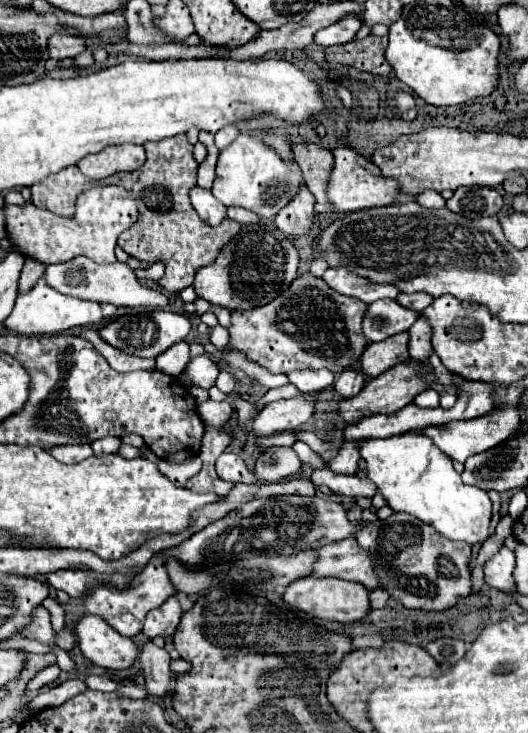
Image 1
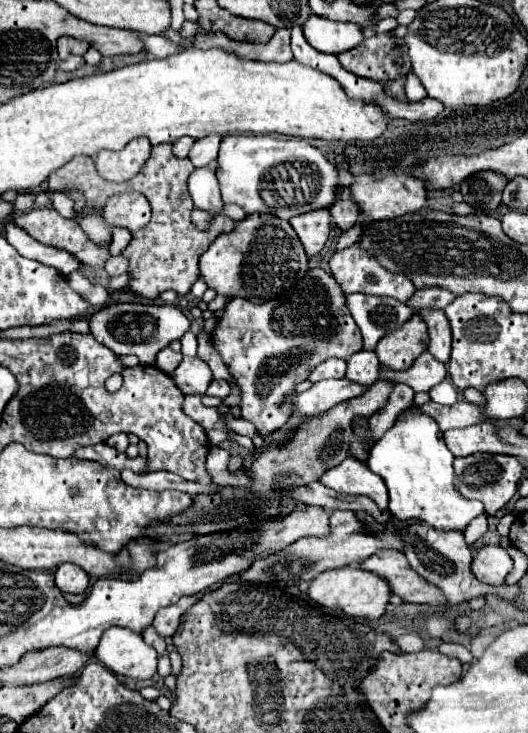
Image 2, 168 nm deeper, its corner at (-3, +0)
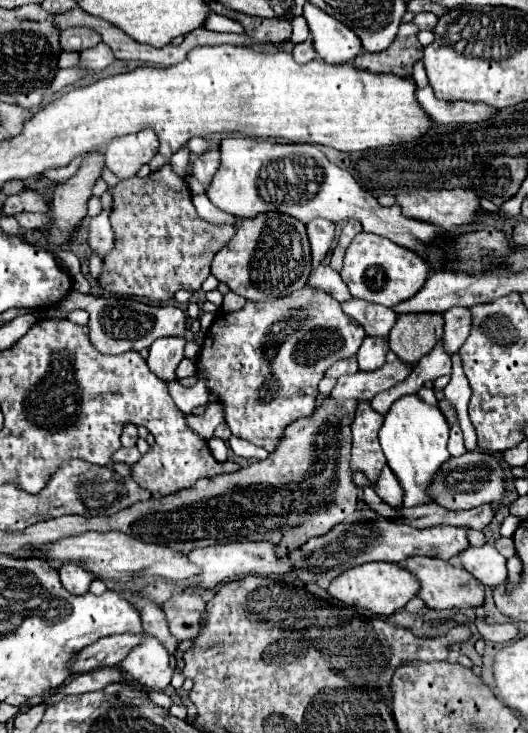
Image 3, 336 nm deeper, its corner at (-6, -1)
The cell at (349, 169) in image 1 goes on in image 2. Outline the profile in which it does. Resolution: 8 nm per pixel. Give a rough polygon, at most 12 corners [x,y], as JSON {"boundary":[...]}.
{"boundary":[[355,177],[353,199],[375,221],[427,207],[421,179]]}

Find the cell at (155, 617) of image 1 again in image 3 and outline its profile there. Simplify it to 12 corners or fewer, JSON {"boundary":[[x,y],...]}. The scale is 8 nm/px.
{"boundary":[[194,590],[170,598],[162,610],[172,636],[196,638],[206,602]]}

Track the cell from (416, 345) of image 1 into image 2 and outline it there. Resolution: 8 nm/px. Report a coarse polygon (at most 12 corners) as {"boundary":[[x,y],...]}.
{"boundary":[[419,311],[429,327],[429,353],[451,355],[451,325],[443,311]]}

